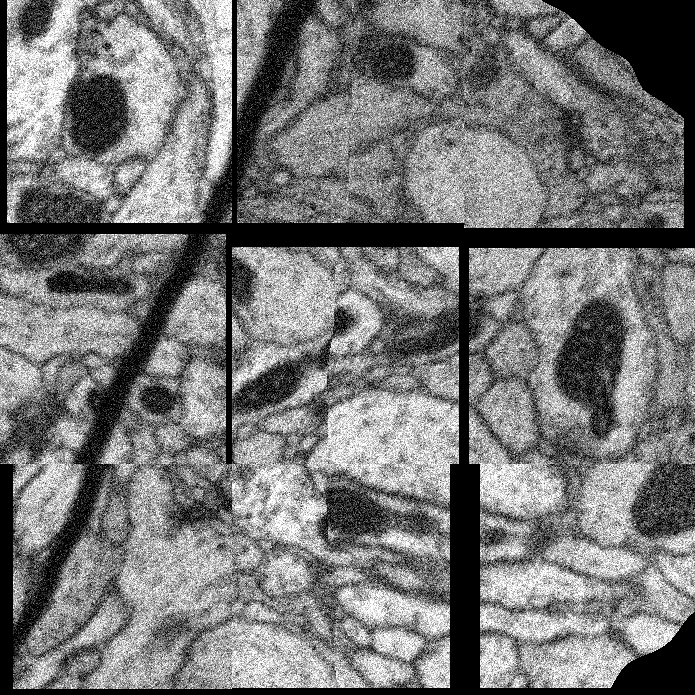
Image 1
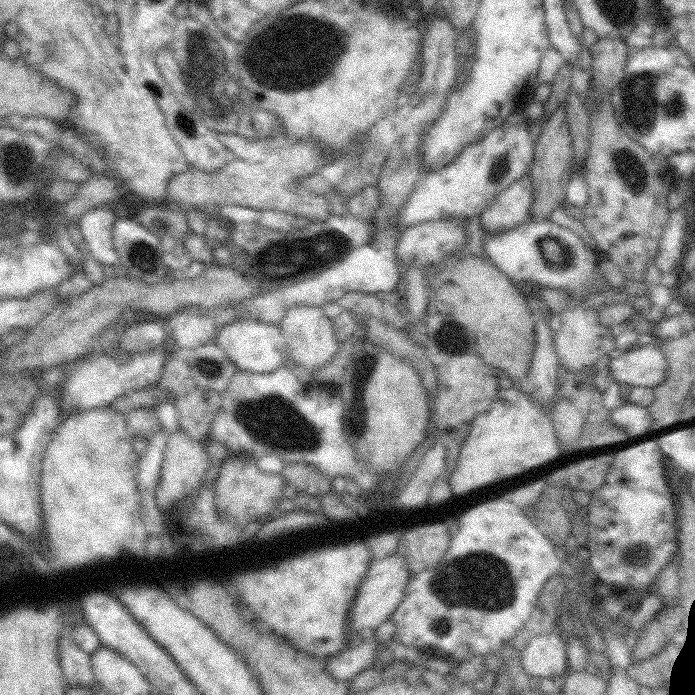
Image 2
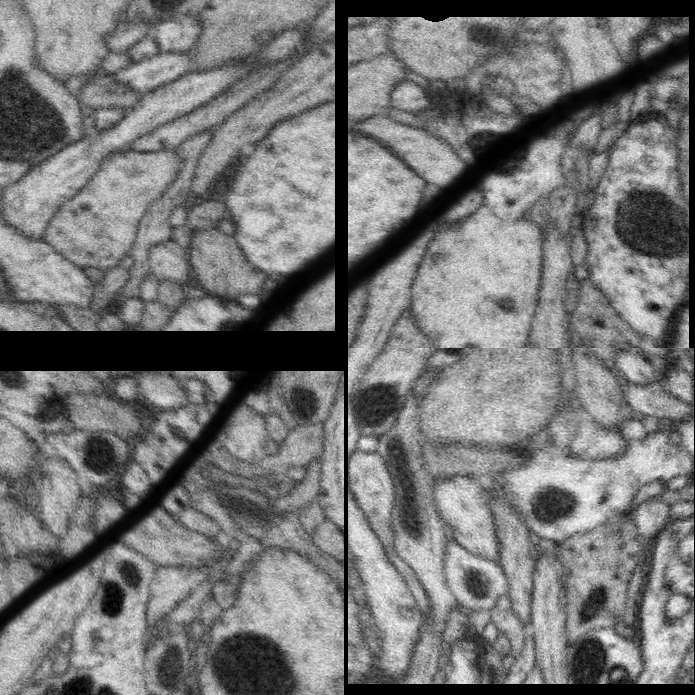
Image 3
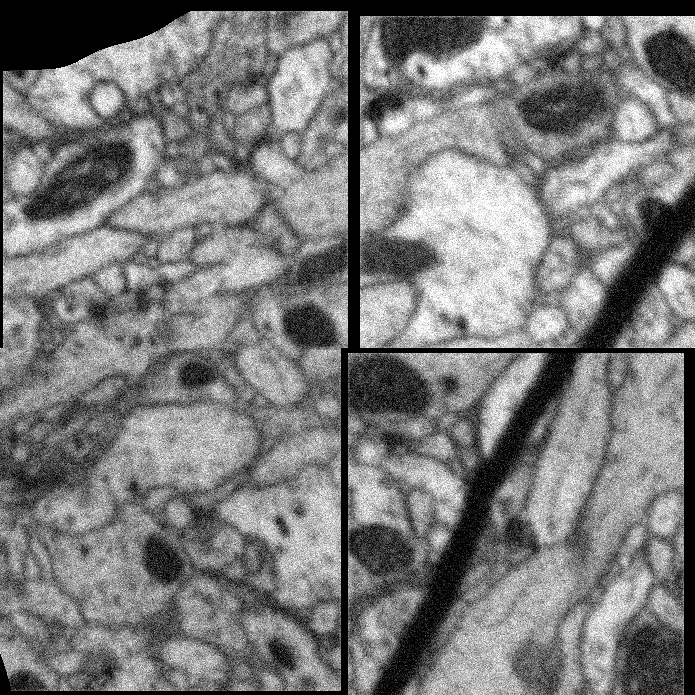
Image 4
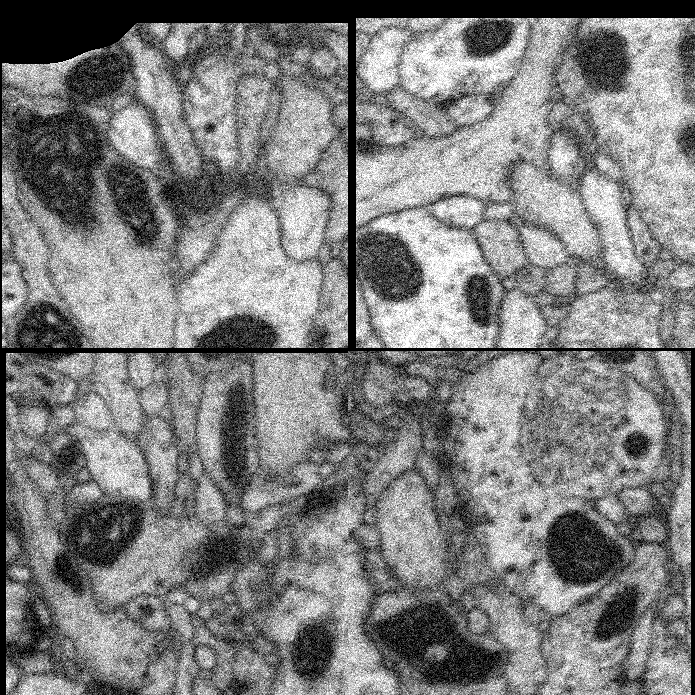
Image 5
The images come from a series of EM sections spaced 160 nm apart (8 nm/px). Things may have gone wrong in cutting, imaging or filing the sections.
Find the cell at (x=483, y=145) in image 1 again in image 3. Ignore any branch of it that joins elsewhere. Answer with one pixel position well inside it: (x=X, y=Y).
(x=478, y=279)

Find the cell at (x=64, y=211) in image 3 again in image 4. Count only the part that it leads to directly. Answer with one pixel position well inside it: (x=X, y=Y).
(x=571, y=458)

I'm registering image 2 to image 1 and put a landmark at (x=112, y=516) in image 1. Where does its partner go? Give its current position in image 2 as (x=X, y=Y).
(x=77, y=391)

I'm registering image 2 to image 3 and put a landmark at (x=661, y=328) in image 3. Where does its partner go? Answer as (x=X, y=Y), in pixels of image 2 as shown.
(x=645, y=466)

